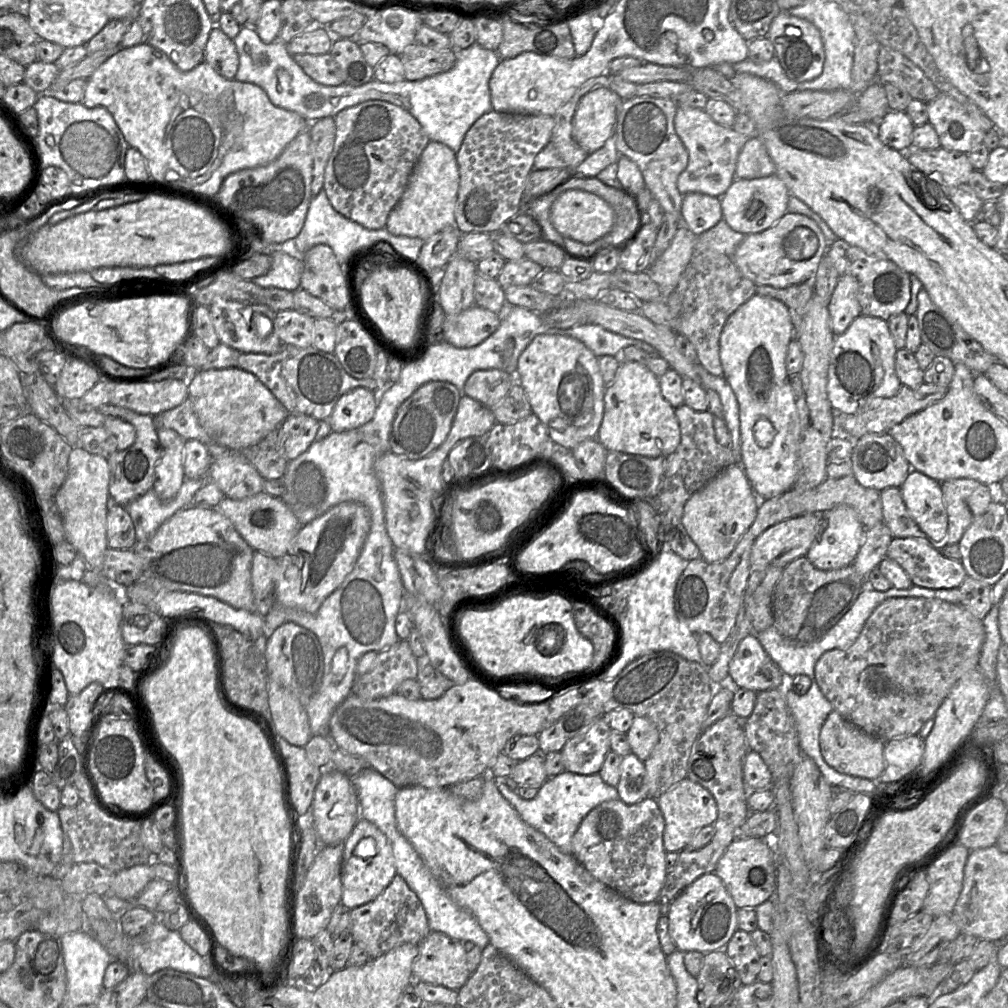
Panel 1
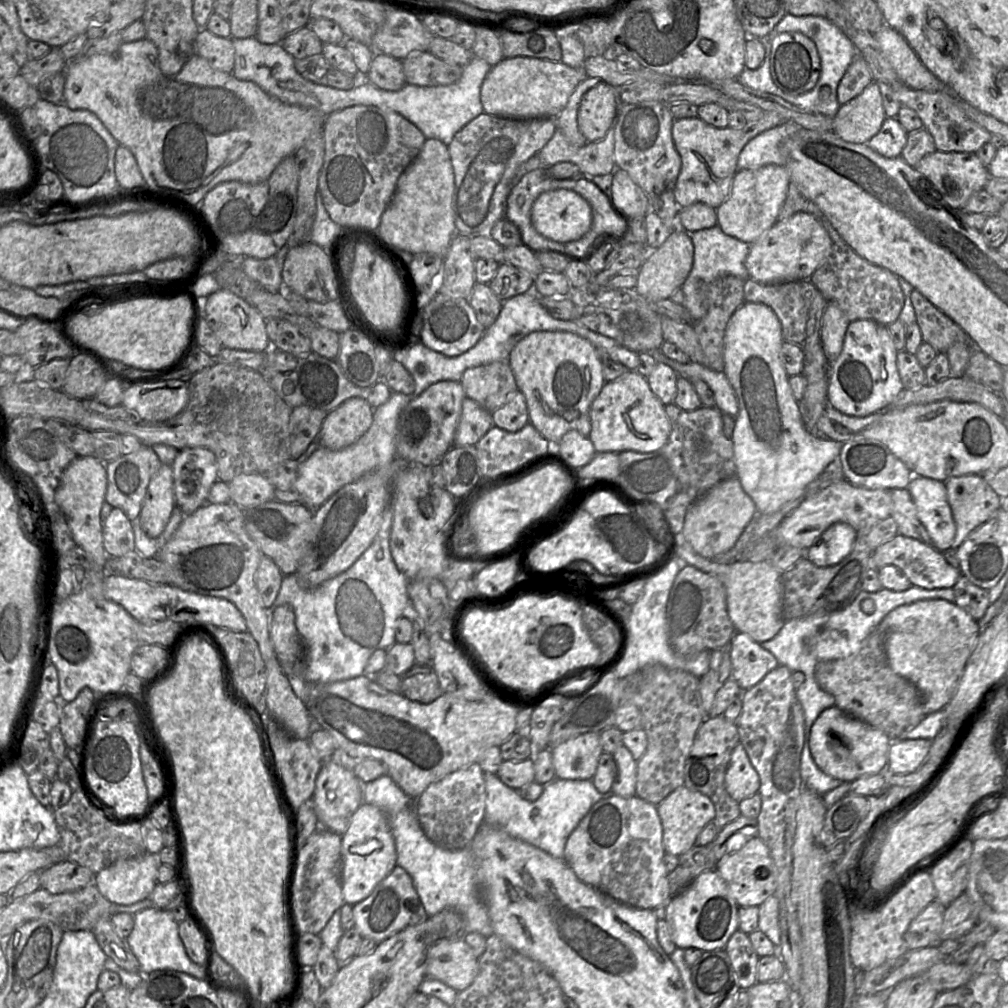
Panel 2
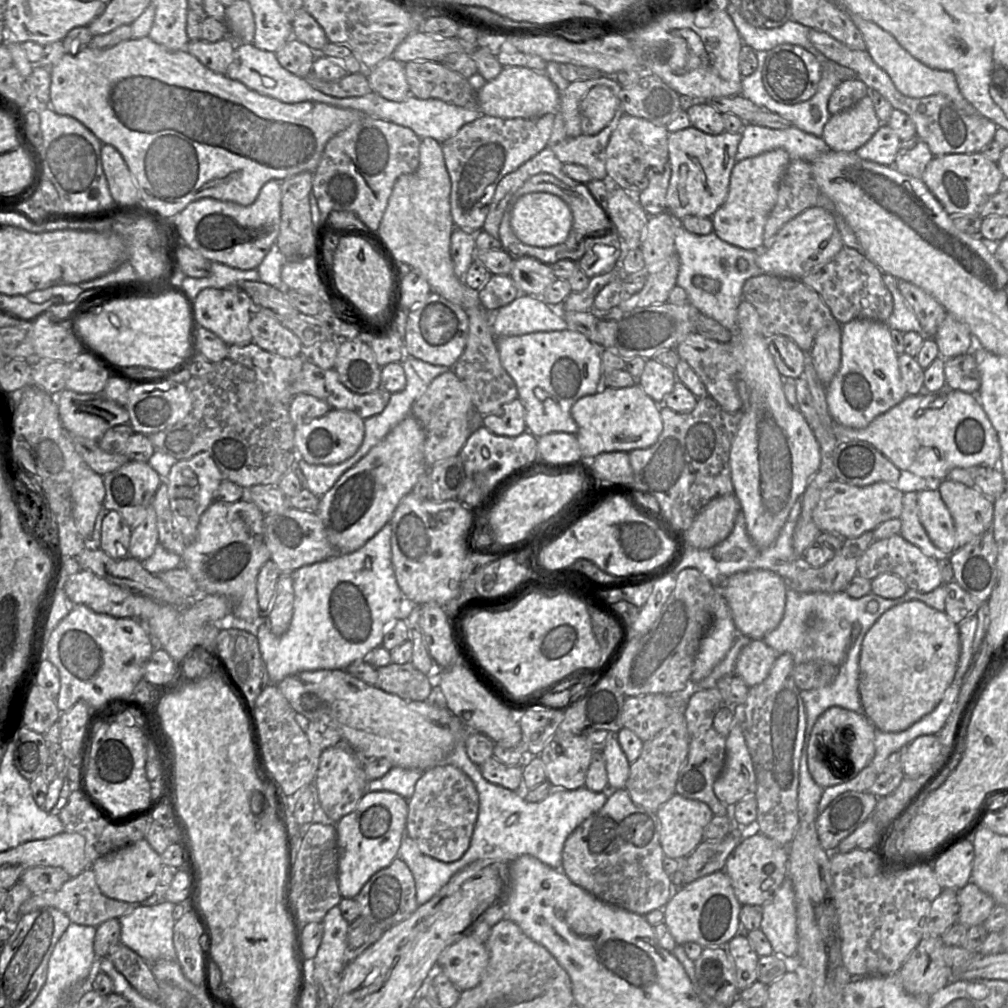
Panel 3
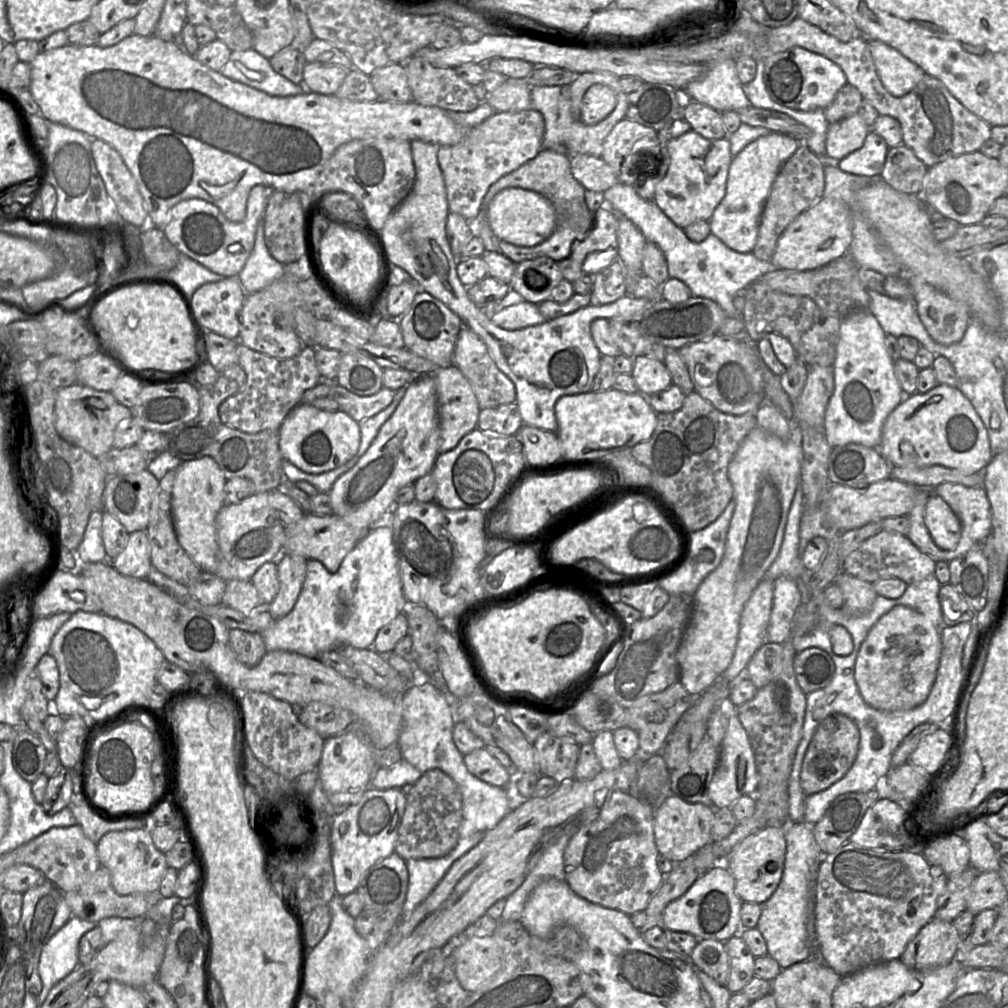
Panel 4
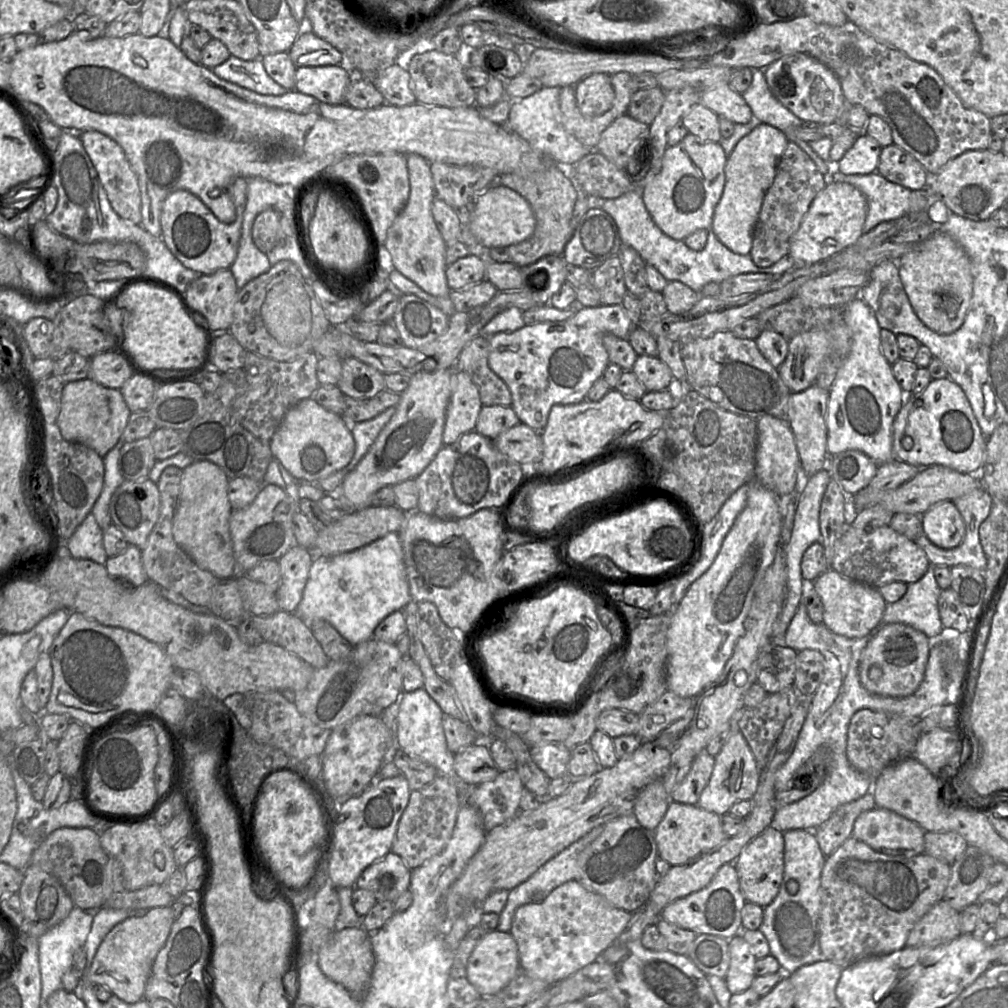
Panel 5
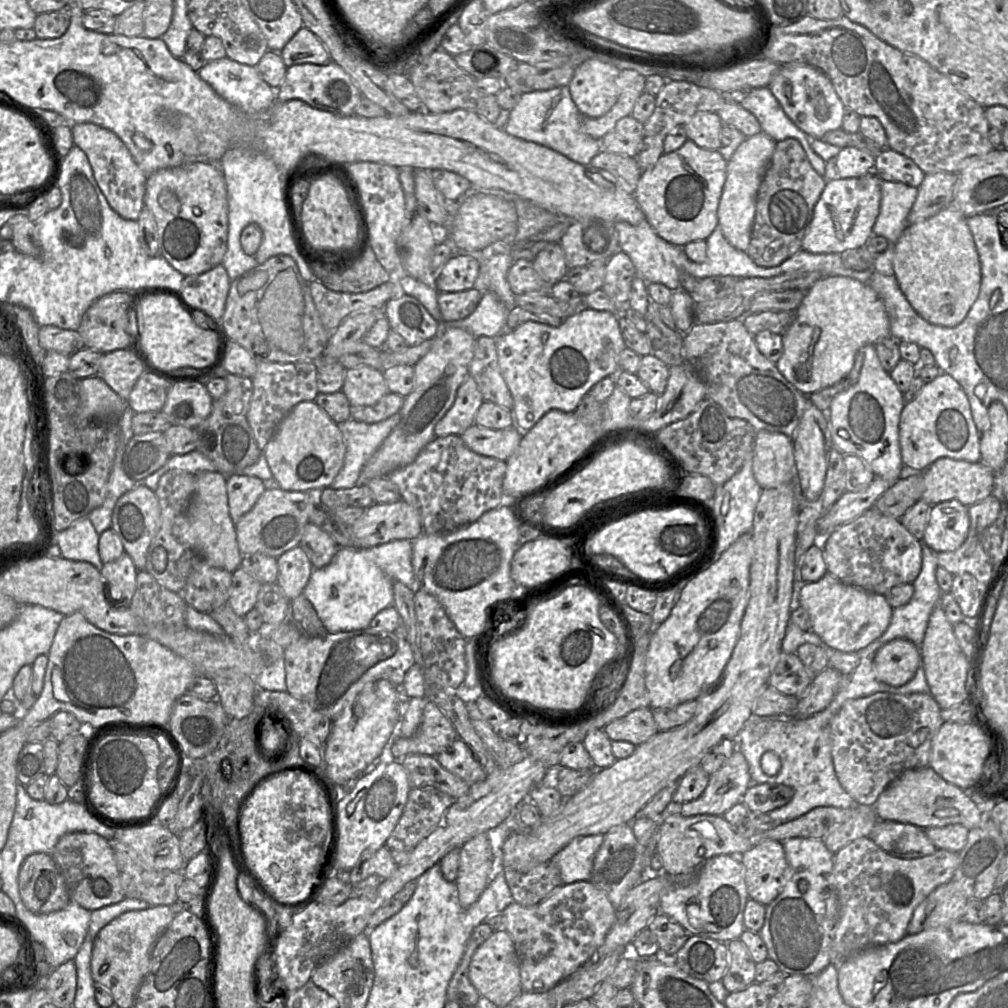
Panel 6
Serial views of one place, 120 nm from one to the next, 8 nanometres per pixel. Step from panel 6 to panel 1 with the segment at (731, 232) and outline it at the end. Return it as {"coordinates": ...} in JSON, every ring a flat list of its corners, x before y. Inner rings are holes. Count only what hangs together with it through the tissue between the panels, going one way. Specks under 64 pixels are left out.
{"coordinates":[[776,175,757,179,734,179,721,199,723,220,744,235,762,232,773,226,786,212,790,192]]}

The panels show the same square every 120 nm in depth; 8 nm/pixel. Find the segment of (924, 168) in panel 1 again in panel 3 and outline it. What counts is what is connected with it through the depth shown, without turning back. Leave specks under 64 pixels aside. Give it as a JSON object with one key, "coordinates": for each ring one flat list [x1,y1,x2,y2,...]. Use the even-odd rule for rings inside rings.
{"coordinates":[[981,152,945,154,933,157,922,175,925,185,952,218,960,215,979,215,988,199,998,192,1000,182,1004,178,997,163,987,159]]}

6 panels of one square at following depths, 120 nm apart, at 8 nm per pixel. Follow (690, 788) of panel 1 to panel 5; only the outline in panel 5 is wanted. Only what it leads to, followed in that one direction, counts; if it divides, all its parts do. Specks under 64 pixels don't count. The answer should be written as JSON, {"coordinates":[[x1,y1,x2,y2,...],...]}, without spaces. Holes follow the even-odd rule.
{"coordinates":[[670,801,668,809,654,830,658,855,671,866,686,865,721,844,728,836,723,832,721,816,697,805]]}

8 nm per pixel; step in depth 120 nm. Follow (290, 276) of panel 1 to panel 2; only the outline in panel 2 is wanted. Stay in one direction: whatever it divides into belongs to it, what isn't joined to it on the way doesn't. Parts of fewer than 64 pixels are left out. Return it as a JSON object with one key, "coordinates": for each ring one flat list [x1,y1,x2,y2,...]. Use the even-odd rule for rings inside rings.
{"coordinates":[[275,256,267,259,245,257,242,271,270,292,284,291,282,267]]}

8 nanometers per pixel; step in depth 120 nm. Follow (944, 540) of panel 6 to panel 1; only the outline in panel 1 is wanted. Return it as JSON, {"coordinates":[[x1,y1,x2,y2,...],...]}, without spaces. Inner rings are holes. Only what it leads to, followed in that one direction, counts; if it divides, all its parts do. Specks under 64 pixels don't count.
{"coordinates":[[911,469,900,487,907,510,918,527,942,551,946,546,948,515,941,483]]}

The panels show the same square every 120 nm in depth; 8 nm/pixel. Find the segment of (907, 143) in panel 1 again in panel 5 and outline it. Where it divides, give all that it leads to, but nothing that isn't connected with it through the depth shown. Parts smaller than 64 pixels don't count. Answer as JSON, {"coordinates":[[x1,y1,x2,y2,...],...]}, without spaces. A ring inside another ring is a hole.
{"coordinates":[[860,132,853,146,834,167,845,175,875,173,881,150,877,140]]}

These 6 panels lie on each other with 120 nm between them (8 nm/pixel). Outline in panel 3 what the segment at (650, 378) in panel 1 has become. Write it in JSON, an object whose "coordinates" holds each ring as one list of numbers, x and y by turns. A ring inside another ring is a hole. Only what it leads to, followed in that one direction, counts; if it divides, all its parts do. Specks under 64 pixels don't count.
{"coordinates":[[636,382,630,387,612,388,602,386,598,392,579,398,571,407,571,416,577,424,576,438,583,459,590,461,604,452,630,452,652,446,663,430,660,404,649,397]]}

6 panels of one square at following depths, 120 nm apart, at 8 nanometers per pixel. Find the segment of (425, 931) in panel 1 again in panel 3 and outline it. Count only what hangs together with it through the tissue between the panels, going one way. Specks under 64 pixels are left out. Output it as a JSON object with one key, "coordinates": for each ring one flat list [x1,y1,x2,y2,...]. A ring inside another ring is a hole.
{"coordinates":[[399,858,375,873,354,898,360,908,361,916,371,925,384,930,409,918,419,907,416,900,416,888,413,875,407,865]]}

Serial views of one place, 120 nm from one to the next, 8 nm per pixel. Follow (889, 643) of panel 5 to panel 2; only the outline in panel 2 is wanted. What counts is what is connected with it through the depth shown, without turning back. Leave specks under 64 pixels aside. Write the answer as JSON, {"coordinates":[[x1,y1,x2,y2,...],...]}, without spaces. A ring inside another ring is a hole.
{"coordinates":[[926,599,890,611,877,626,884,631,884,646,892,670,911,681,923,696,925,714,943,710,954,695,959,679,975,649,981,627,953,602]]}

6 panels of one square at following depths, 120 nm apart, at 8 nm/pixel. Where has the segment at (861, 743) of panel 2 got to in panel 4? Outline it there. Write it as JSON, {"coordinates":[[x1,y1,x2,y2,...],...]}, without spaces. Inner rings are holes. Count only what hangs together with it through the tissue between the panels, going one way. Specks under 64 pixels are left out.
{"coordinates":[[833,714,817,727,804,756,800,785,806,796,816,794,840,780,851,768,857,756,860,733,853,720,843,714]]}

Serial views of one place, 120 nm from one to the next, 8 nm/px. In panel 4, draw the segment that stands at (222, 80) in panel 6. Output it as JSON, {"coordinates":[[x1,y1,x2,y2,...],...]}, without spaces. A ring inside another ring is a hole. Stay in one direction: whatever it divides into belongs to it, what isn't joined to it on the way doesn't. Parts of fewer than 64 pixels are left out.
{"coordinates":[[255,50,231,51,229,61,220,73,270,96,287,97,307,91,303,82,294,84,277,74,270,66,269,59]]}

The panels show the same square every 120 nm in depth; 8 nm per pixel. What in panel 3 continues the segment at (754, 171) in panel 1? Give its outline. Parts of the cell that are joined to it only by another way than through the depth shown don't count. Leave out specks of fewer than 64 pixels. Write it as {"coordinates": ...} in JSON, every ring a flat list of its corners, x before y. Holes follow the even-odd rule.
{"coordinates":[[744,124,735,161,755,157,775,149,784,149,791,160,812,162,830,149,822,137,799,130,795,126,771,129,755,124]]}

